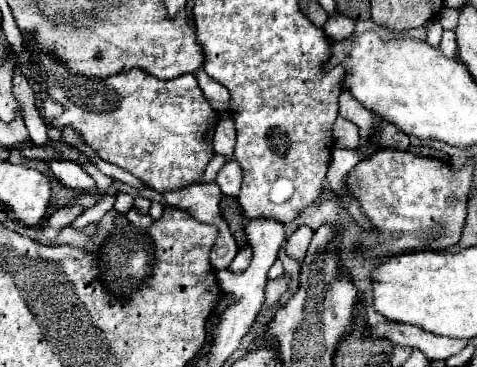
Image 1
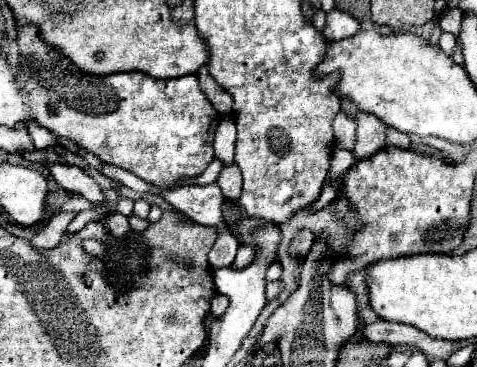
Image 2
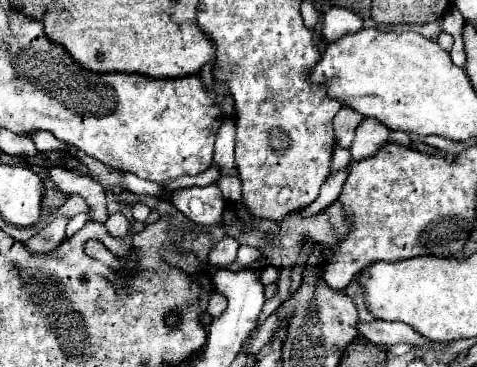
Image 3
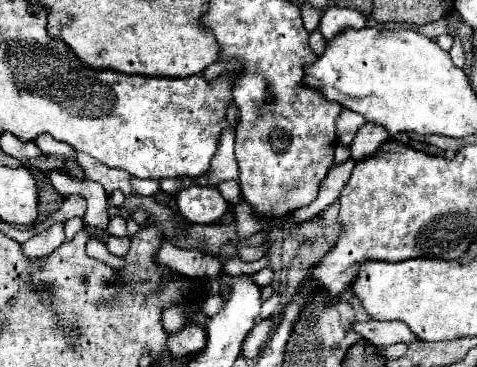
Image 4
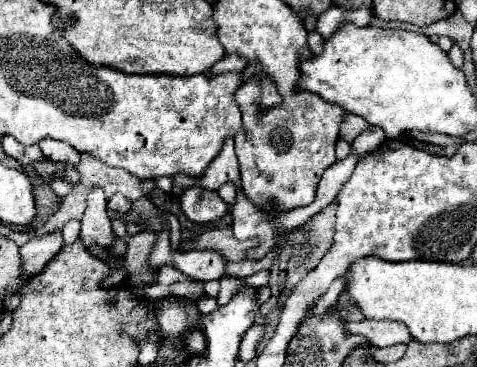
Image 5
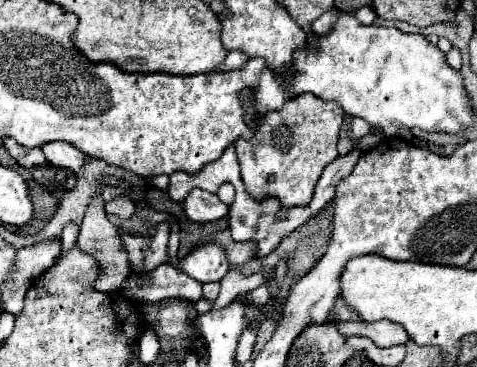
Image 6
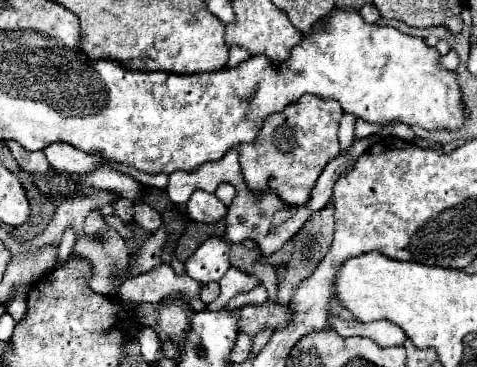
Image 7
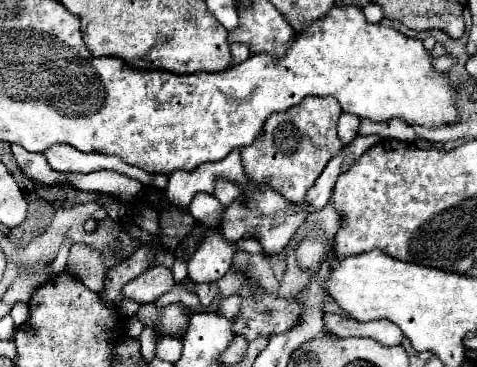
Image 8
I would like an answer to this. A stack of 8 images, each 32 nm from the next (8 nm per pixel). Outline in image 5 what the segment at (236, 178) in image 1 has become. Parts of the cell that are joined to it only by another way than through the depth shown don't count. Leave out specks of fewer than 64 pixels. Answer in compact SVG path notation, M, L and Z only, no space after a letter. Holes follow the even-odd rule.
M226 182L218 188L218 194L220 198L226 202L228 205L233 205L236 202L236 186L232 182Z

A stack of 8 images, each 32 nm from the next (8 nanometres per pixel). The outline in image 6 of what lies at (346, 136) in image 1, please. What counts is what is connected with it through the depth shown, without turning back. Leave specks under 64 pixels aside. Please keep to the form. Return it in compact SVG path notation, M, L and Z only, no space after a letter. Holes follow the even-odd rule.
M356 116L350 118L350 126L348 128L350 128L350 138L352 140L358 140L360 136L364 136L364 134L368 134L368 132L374 130L374 126L370 126L366 120L356 118Z

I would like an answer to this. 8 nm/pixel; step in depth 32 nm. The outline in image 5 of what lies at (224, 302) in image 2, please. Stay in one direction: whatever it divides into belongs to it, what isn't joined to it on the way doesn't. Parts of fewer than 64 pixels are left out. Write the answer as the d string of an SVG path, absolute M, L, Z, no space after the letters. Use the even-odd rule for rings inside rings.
M204 296L197 301L198 310L203 315L211 314L216 311L220 306L217 298Z

